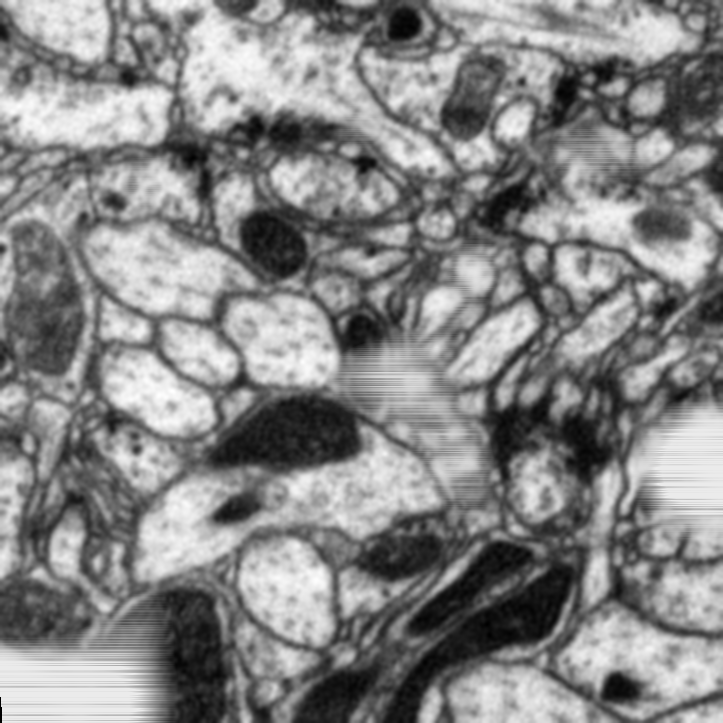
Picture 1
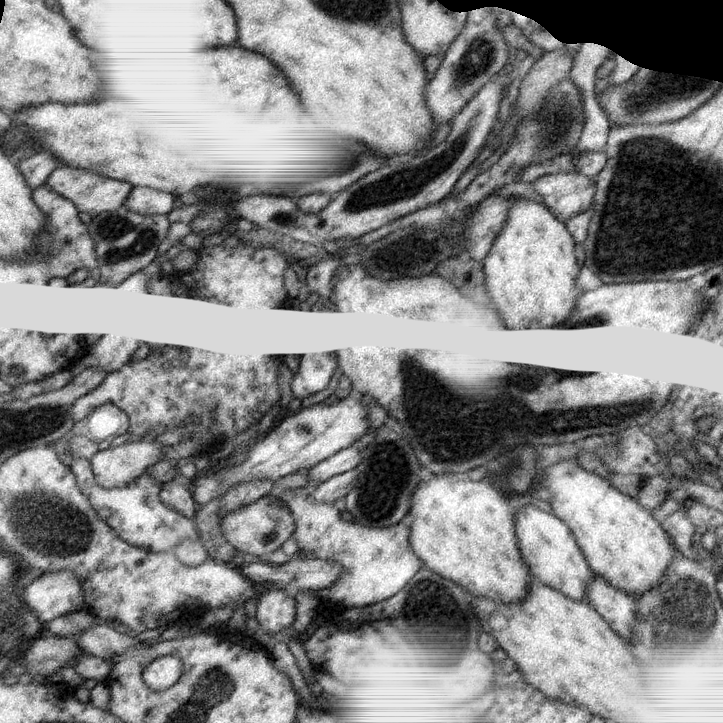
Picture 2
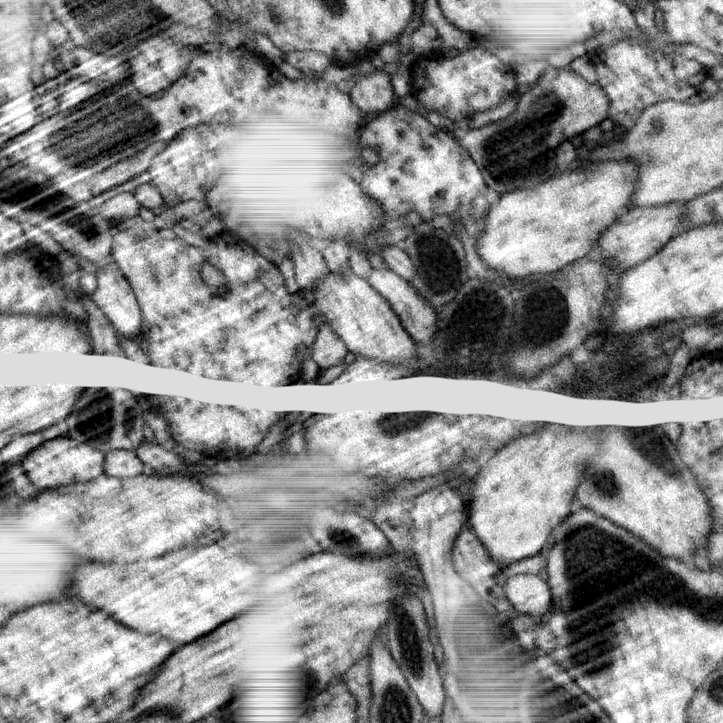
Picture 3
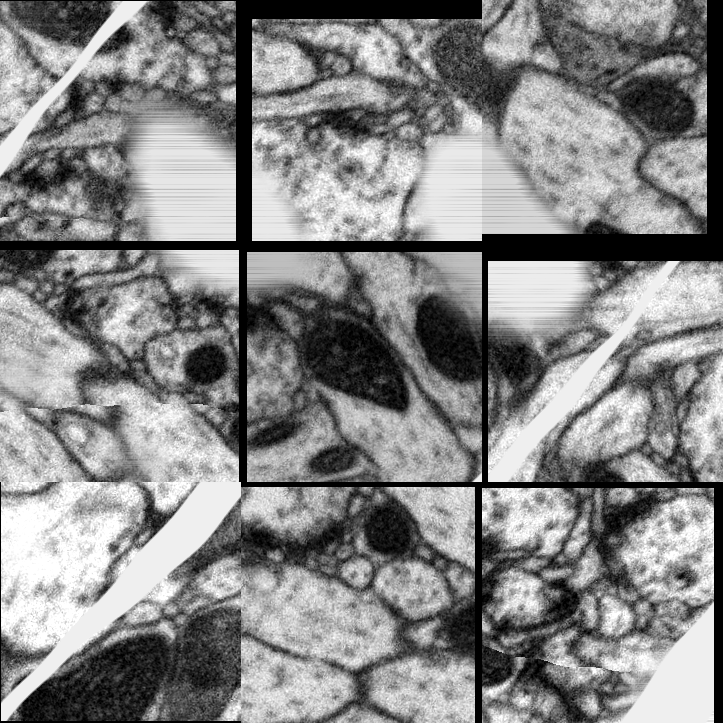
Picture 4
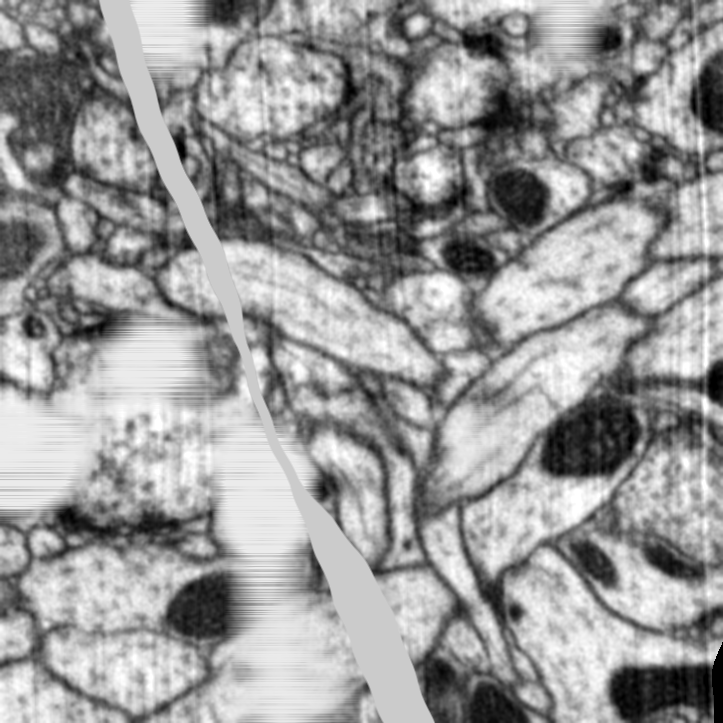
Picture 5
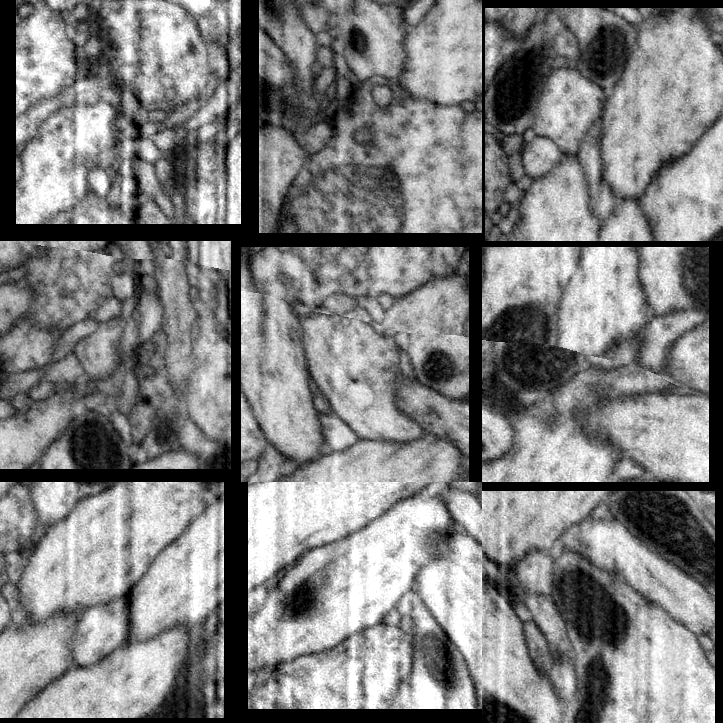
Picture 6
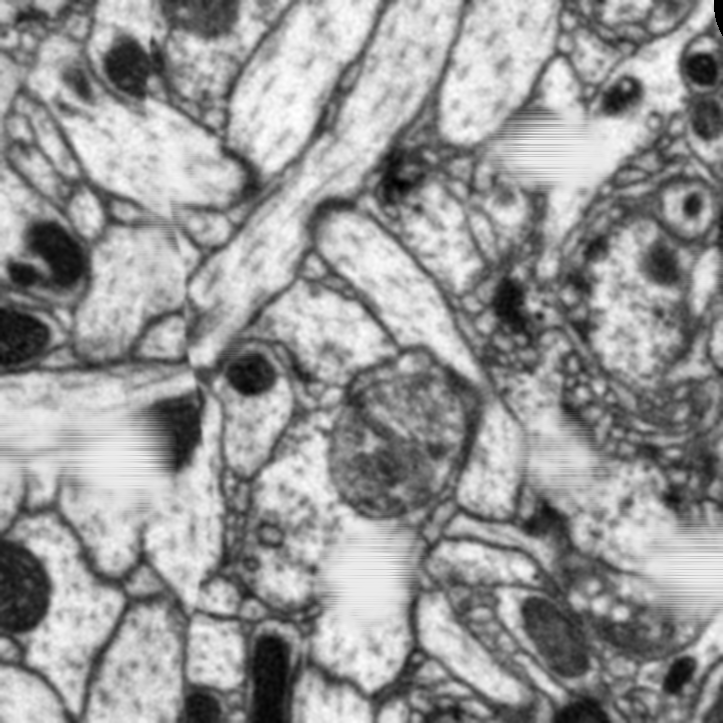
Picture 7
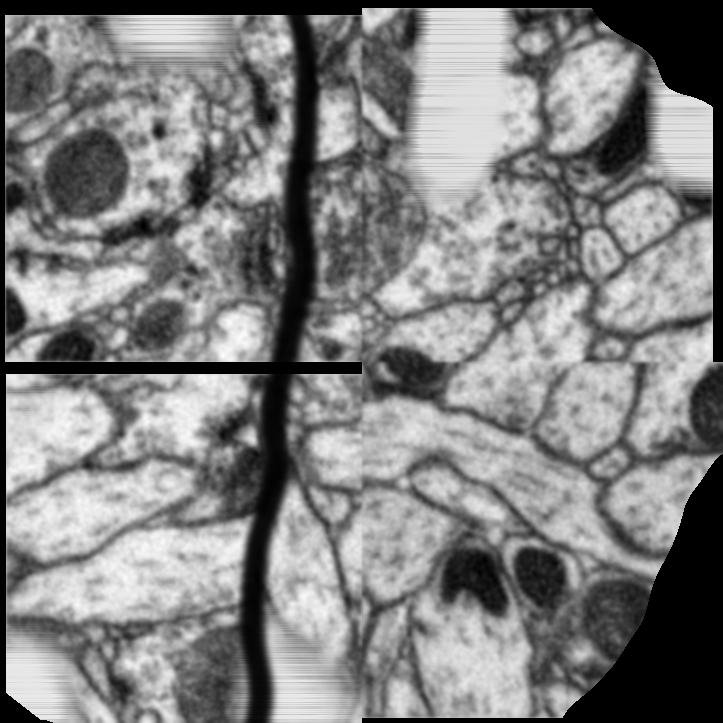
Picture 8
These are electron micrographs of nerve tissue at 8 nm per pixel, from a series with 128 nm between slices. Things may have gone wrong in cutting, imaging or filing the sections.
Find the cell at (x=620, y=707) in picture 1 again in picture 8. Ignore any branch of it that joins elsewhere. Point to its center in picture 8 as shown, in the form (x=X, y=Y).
(x=587, y=414)

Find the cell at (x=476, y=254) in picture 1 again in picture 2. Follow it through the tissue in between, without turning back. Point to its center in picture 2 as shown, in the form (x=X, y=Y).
(x=259, y=527)

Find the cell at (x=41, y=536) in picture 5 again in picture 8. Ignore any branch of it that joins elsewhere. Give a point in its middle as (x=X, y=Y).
(x=600, y=258)

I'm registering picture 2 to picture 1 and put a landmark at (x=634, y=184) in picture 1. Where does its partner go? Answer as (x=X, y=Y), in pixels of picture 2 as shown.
(x=67, y=578)

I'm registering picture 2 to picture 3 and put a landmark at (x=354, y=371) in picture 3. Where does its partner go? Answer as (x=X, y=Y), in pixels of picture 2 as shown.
(x=346, y=364)

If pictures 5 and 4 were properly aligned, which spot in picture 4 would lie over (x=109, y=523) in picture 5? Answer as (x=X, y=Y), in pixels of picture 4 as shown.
(x=297, y=542)

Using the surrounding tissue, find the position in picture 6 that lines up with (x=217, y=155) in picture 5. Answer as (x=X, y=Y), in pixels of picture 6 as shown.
(x=150, y=130)

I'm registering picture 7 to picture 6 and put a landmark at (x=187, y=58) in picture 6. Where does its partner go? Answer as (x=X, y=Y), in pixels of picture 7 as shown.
(x=596, y=531)

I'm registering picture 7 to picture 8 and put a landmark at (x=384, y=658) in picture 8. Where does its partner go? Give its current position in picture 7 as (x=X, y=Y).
(x=60, y=173)

